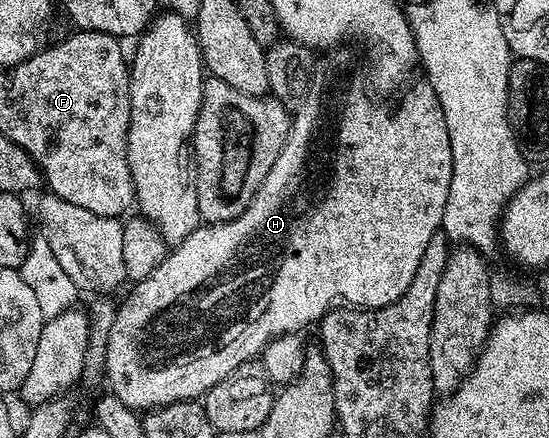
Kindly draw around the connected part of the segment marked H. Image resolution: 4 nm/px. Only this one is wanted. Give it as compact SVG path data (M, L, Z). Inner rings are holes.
M342 45L337 49L327 50L323 54L326 56L323 59L321 56L315 62L314 71L310 74L308 93L298 104L290 120L290 132L284 149L280 149L276 165L268 169L268 177L264 177L248 209L244 209L240 217L227 223L199 225L192 234L184 237L182 243L167 253L164 261L160 261L160 265L156 265L156 269L152 269L148 277L137 280L131 286L134 288L123 303L117 304L116 321L108 337L104 379L108 387L110 383L109 390L132 410L149 413L156 407L201 400L212 389L212 385L224 381L224 377L228 377L232 369L236 369L242 363L257 360L271 339L305 332L305 327L310 327L313 323L315 326L335 304L349 305L354 309L383 307L396 301L406 292L408 285L412 285L416 269L420 269L420 261L428 249L428 241L432 241L434 234L441 228L444 205L448 205L448 189L452 185L452 145L448 141L444 109L432 85L425 81L411 82L401 92L403 95L398 107L392 108L391 111L378 103L373 103L366 92L364 67L358 64L357 57L349 49L351 50L349 46Z

